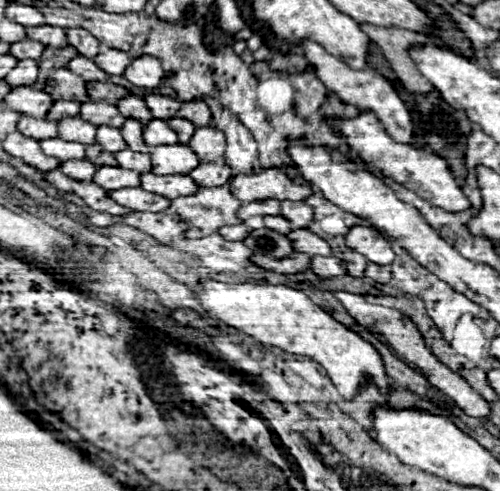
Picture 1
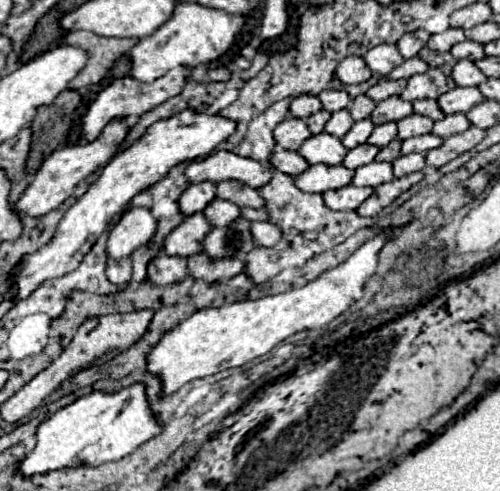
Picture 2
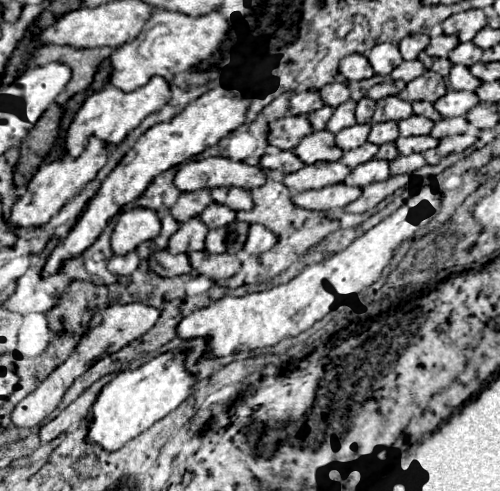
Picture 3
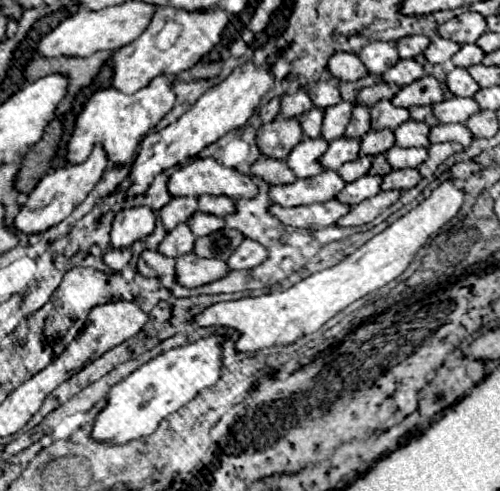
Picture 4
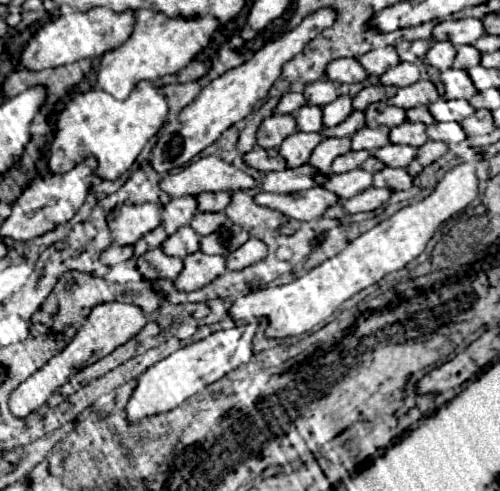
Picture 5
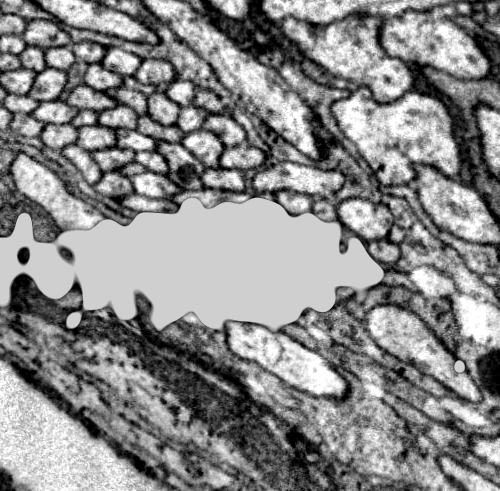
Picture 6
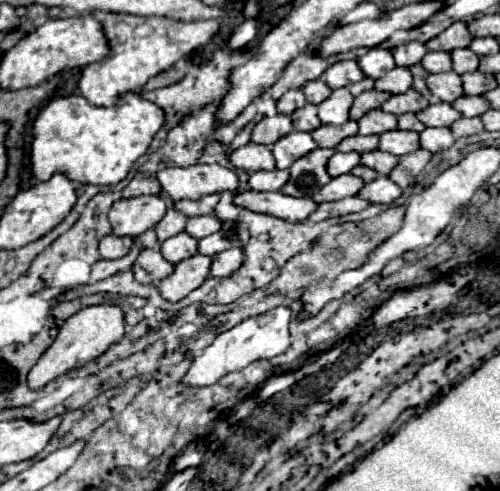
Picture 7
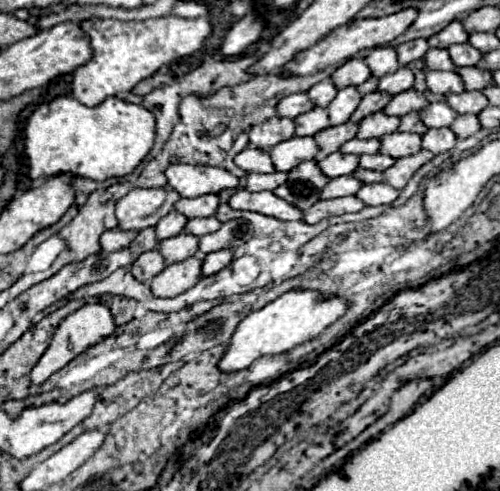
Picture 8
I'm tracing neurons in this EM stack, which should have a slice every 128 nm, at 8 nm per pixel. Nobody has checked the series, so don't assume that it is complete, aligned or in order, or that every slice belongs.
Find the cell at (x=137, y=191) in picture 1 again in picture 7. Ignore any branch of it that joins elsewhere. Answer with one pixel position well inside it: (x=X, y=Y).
(x=270, y=203)

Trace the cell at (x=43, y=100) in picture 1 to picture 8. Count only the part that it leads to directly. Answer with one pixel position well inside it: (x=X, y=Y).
(x=436, y=115)

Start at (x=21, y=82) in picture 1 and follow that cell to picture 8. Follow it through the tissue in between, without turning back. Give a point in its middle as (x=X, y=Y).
(x=441, y=83)

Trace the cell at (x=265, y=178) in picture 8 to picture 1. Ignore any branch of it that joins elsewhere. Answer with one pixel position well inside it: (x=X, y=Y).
(x=171, y=188)

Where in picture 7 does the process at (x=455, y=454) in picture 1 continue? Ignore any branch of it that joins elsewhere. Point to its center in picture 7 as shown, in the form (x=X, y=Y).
(x=259, y=338)

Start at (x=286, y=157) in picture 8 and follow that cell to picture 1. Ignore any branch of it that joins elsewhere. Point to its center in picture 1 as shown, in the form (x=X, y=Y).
(x=179, y=160)

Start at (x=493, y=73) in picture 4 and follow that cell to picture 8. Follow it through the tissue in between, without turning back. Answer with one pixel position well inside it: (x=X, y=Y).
(x=474, y=80)

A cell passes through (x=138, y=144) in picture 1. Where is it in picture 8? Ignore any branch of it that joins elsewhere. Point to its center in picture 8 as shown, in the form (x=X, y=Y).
(x=306, y=182)

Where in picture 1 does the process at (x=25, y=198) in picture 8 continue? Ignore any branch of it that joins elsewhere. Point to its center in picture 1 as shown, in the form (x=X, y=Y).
(x=418, y=169)

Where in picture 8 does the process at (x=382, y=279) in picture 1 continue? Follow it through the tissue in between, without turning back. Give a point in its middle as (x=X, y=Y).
(x=112, y=241)

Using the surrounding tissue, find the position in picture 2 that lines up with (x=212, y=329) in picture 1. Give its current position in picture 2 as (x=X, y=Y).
(x=292, y=344)

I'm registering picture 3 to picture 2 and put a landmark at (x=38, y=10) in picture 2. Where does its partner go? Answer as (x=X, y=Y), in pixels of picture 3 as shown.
(x=33, y=15)

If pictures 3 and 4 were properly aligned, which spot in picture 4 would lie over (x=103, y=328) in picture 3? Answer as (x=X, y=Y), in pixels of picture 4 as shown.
(x=95, y=330)

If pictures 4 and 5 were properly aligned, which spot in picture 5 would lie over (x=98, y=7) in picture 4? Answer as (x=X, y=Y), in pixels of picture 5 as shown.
(x=92, y=6)

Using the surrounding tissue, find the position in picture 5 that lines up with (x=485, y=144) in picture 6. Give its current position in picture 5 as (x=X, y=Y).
(x=14, y=144)

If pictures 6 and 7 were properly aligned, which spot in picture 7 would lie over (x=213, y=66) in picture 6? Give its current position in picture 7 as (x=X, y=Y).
(x=286, y=66)

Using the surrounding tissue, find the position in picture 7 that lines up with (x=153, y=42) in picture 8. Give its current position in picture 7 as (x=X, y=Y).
(x=164, y=36)

